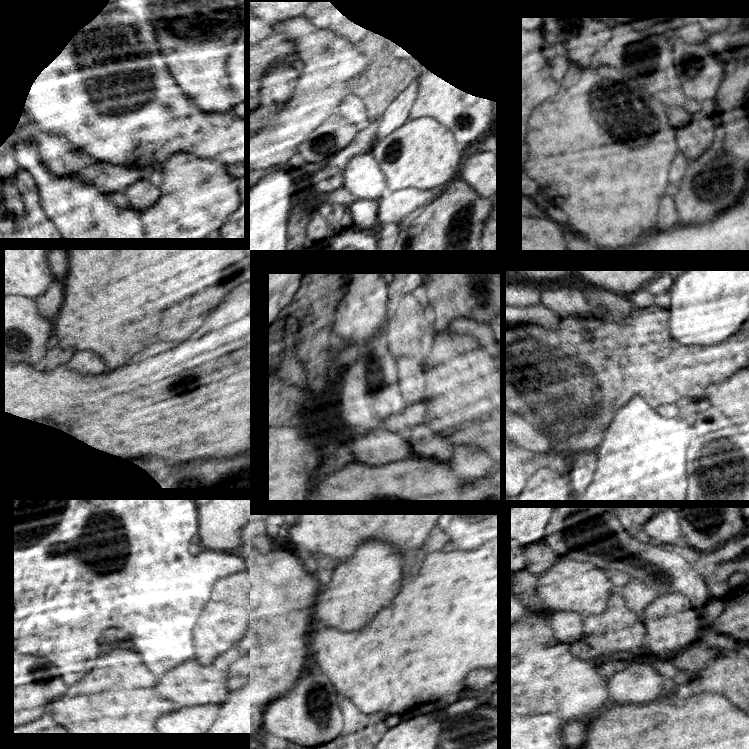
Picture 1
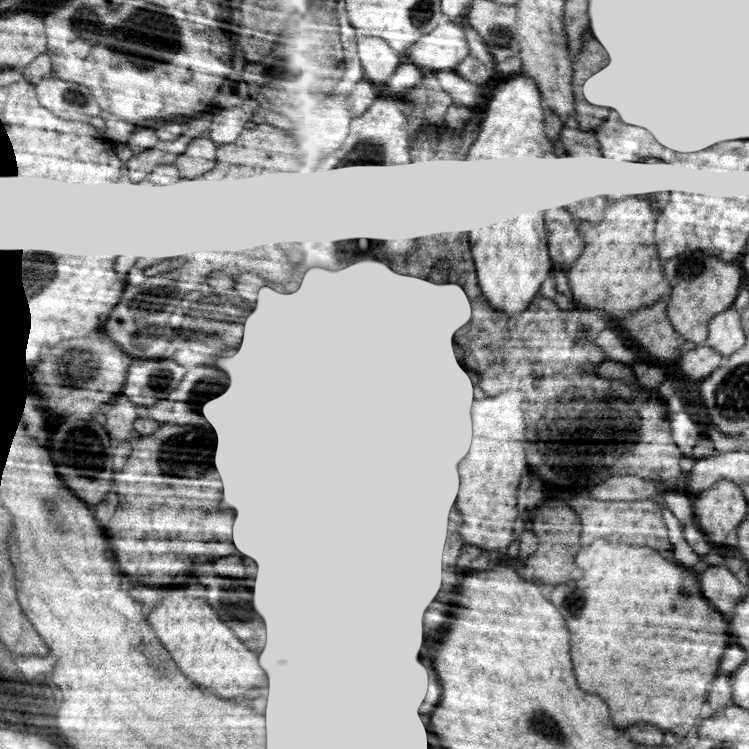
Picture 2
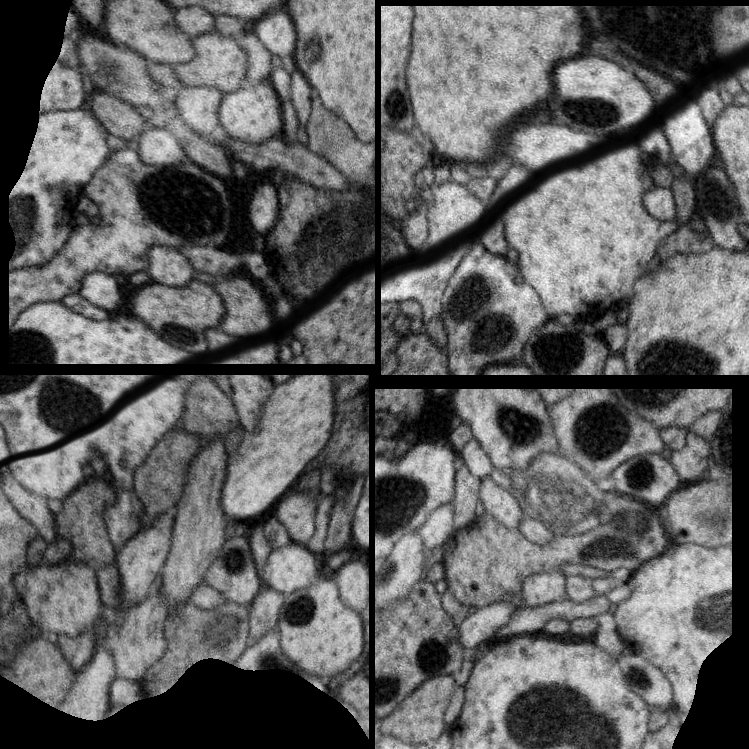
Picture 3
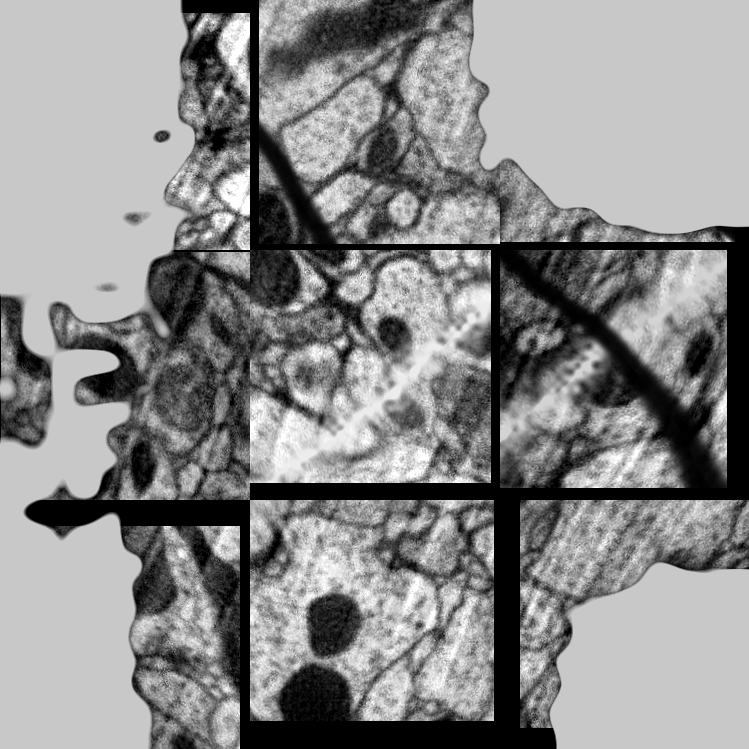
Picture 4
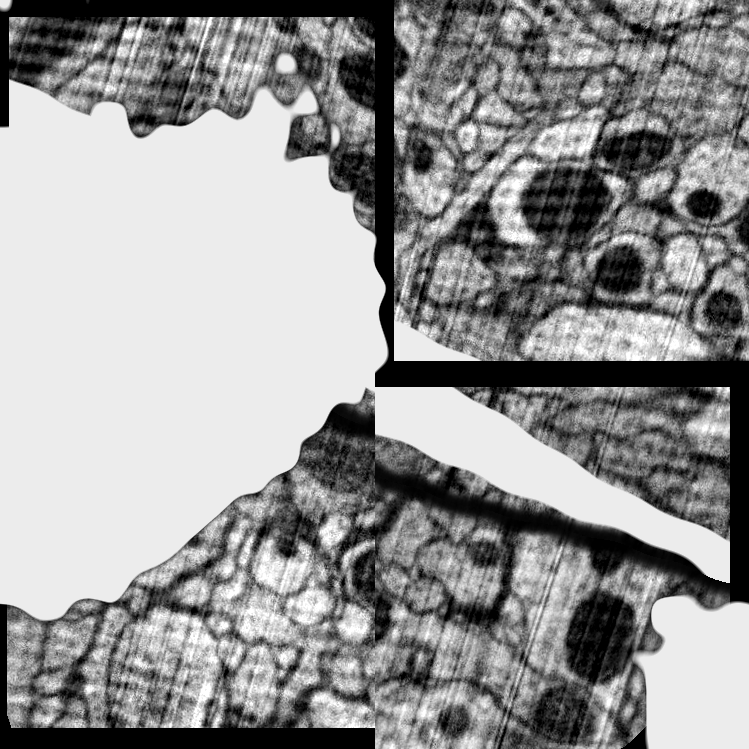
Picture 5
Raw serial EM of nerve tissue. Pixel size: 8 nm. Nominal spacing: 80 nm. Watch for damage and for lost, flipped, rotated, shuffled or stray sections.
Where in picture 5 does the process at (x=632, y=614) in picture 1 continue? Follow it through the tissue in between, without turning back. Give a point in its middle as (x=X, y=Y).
(x=258, y=618)

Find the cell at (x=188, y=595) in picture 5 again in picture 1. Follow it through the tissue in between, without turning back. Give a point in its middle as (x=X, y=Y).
(x=638, y=680)

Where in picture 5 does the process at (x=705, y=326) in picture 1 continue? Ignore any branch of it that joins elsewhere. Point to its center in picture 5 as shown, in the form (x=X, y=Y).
(x=573, y=339)

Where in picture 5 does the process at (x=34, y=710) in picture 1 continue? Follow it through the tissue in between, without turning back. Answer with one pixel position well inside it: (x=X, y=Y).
(x=473, y=572)

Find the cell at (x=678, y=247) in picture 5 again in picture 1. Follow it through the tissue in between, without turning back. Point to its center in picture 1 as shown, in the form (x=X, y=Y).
(x=361, y=176)

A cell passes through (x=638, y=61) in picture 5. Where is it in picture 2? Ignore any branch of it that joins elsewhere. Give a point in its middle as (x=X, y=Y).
(x=226, y=124)

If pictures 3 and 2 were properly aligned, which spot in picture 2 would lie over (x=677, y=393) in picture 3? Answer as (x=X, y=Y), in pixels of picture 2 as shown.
(x=162, y=459)

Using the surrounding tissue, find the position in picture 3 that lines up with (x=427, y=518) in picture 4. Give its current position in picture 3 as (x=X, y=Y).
(x=117, y=524)

